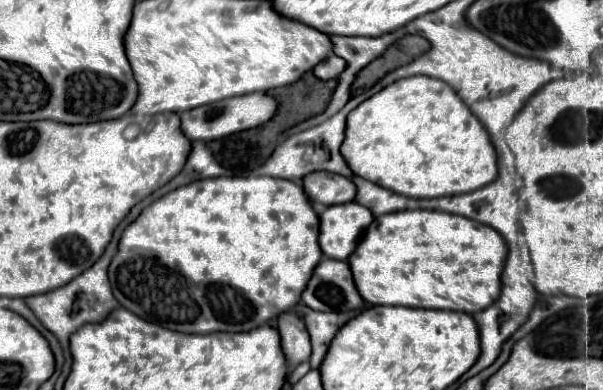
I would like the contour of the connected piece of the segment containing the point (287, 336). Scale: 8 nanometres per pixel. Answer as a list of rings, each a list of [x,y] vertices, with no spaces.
[[[284,313],[278,319],[278,333],[282,341],[282,353],[286,357],[288,367],[296,367],[310,359],[312,347],[306,329],[302,327],[302,319],[292,313]]]

